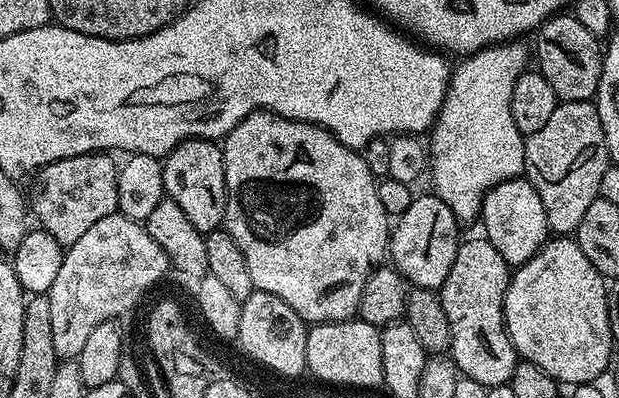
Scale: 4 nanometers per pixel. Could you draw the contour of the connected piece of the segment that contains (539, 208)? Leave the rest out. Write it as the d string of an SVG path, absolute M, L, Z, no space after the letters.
M512 178L503 180L503 184L495 184L487 192L481 205L479 223L483 229L483 236L503 256L503 260L510 268L522 266L531 256L541 251L541 247L550 241L551 231L547 224L547 208L543 200L539 200L539 192L529 183L528 178Z

